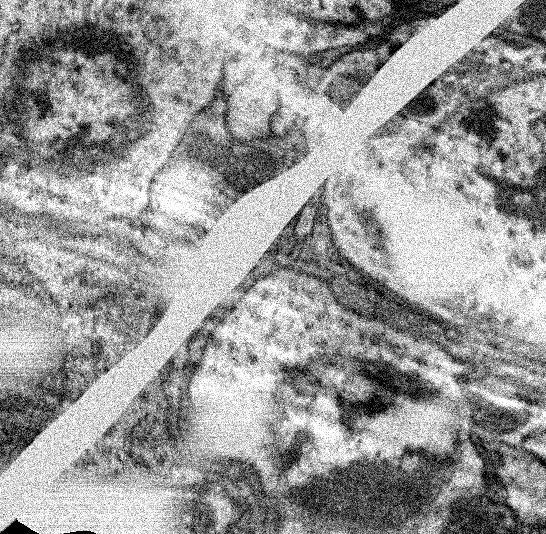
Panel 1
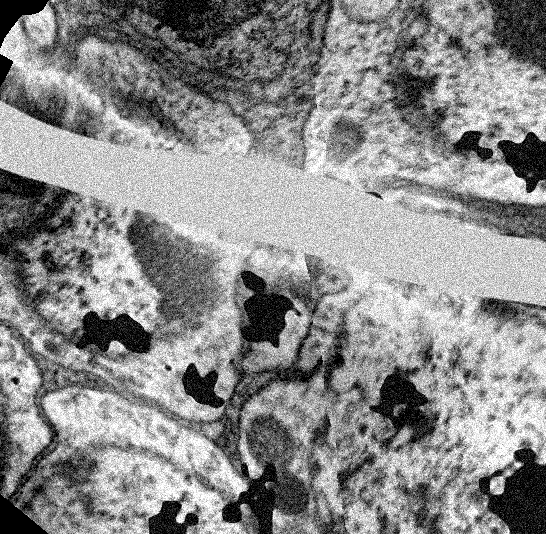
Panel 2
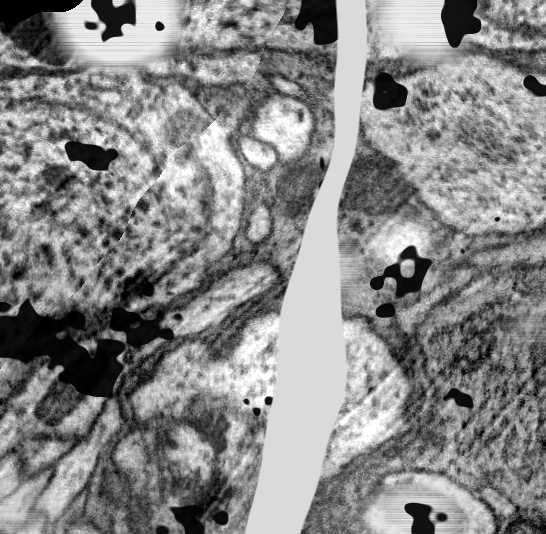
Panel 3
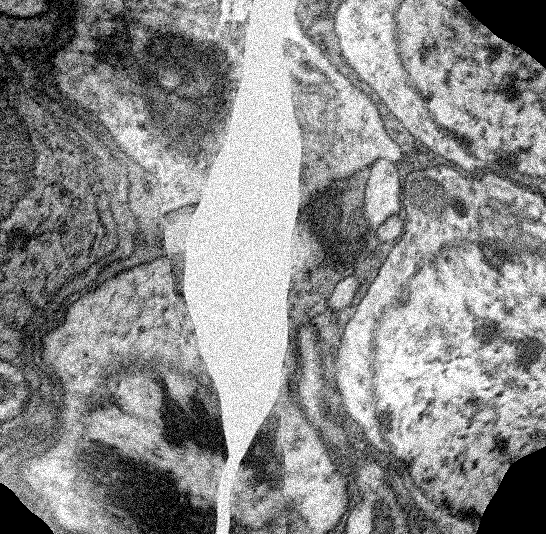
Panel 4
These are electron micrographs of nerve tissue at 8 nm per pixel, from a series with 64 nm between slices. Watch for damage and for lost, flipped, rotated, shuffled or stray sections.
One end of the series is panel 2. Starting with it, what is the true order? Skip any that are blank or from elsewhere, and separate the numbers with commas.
2, 1, 4, 3

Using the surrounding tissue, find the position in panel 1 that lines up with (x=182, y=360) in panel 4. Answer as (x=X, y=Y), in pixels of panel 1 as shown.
(x=346, y=365)

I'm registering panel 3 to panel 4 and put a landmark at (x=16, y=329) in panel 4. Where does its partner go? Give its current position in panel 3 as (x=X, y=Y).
(x=450, y=448)

